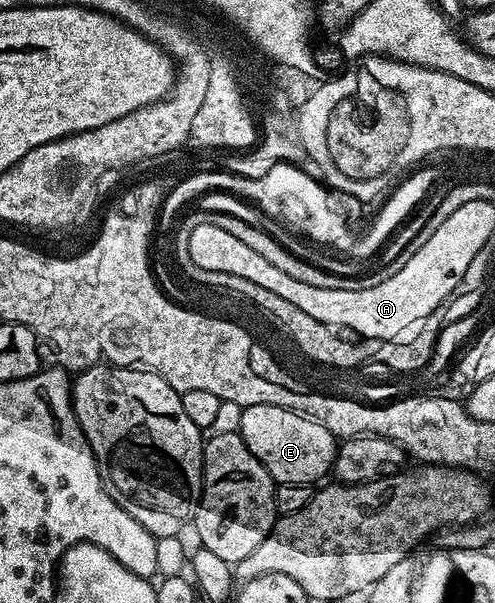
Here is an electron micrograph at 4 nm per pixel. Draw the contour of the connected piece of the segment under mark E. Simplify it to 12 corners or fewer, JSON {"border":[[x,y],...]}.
{"border":[[274,404],[239,411],[238,432],[273,483],[316,484],[338,439]]}

